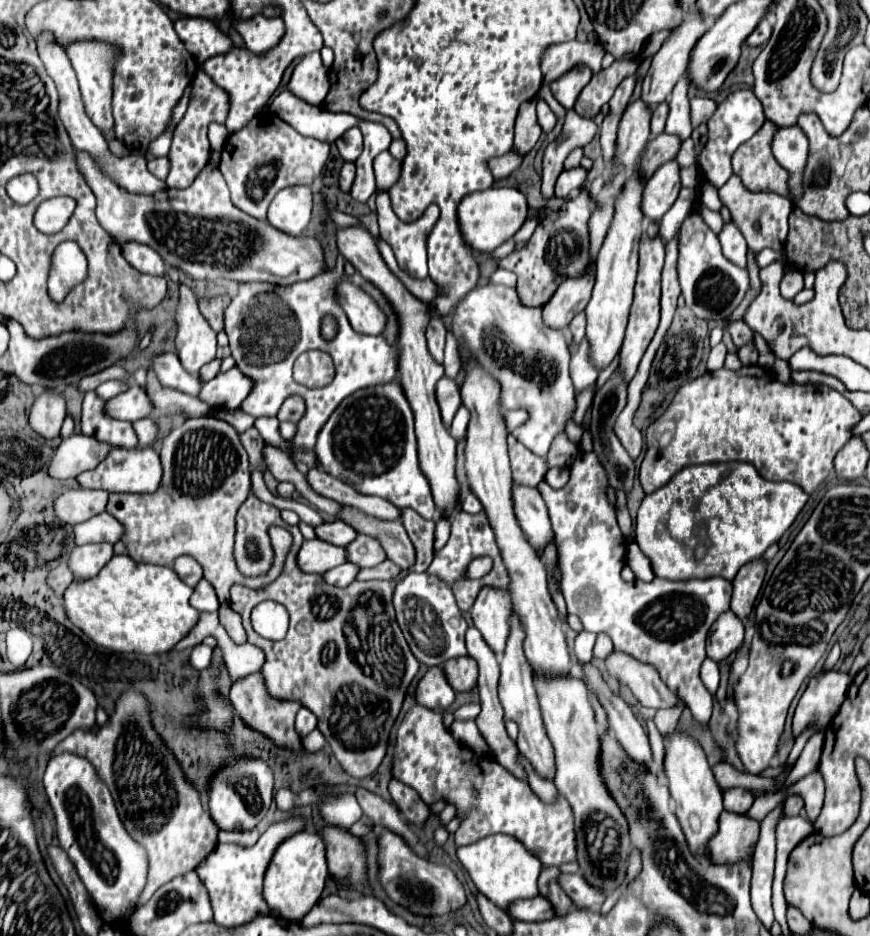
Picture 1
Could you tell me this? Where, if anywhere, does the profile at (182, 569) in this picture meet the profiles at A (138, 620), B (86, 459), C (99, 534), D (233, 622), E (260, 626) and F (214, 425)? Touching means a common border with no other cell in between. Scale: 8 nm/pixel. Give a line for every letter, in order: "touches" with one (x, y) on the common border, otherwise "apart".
A: touches (181, 578)
B: apart
C: apart
D: apart
E: apart
F: touches (193, 558)

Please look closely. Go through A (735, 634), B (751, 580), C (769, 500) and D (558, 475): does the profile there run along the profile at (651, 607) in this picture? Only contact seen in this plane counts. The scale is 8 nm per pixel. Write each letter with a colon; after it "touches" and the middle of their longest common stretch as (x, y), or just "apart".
A: touches (710, 632)
B: touches (731, 595)
C: touches (694, 578)
D: touches (562, 486)

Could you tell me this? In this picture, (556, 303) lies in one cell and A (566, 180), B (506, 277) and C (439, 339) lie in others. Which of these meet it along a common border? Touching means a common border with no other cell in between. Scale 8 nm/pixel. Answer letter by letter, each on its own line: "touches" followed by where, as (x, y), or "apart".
A: apart
B: apart
C: apart

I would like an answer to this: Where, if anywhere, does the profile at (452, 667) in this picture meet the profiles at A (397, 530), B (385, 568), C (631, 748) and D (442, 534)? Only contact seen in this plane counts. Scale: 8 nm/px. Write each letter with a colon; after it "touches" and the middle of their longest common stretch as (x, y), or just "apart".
A: apart
B: apart
C: apart
D: apart

